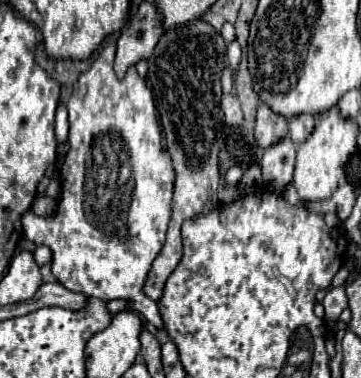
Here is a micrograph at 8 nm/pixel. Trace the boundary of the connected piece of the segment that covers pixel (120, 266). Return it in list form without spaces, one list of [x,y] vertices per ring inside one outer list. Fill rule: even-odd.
[[[105,45],[99,51],[99,57],[95,59],[95,63],[91,65],[89,71],[85,71],[79,81],[77,81],[77,89],[73,91],[73,95],[67,101],[67,111],[69,111],[69,151],[65,155],[65,163],[61,167],[61,199],[57,205],[57,215],[55,217],[39,217],[35,215],[31,209],[25,211],[25,215],[21,217],[23,223],[23,233],[29,241],[33,241],[35,245],[47,245],[53,249],[53,275],[57,277],[57,281],[61,285],[65,285],[67,289],[75,291],[75,293],[85,293],[89,297],[99,297],[103,301],[111,301],[111,299],[129,299],[131,307],[141,311],[149,323],[153,323],[155,327],[163,327],[157,303],[153,299],[149,299],[145,293],[141,293],[141,287],[147,279],[149,267],[153,263],[153,259],[159,255],[163,243],[165,243],[165,231],[167,231],[167,223],[171,217],[171,195],[173,195],[173,181],[175,181],[175,171],[169,159],[169,153],[163,149],[161,145],[161,127],[159,127],[159,117],[157,117],[157,109],[151,89],[147,87],[145,79],[141,79],[135,71],[135,67],[129,67],[127,75],[123,79],[117,79],[115,71],[113,71],[113,57],[115,57],[115,45]]]

